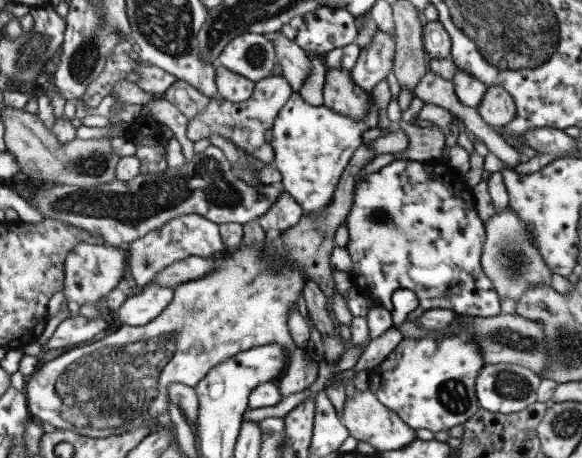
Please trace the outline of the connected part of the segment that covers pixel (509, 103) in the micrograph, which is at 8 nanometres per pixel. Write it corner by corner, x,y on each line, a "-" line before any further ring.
499,86
486,88
476,110
486,125
493,129
505,127
516,115
512,97

